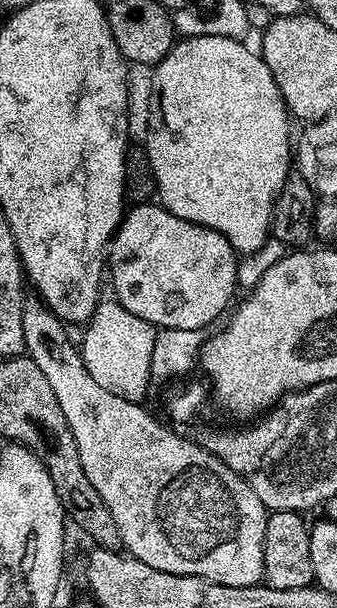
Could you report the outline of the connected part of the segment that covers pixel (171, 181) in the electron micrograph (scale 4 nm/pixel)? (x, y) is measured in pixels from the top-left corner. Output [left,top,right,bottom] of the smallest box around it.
[144,35,292,257]

